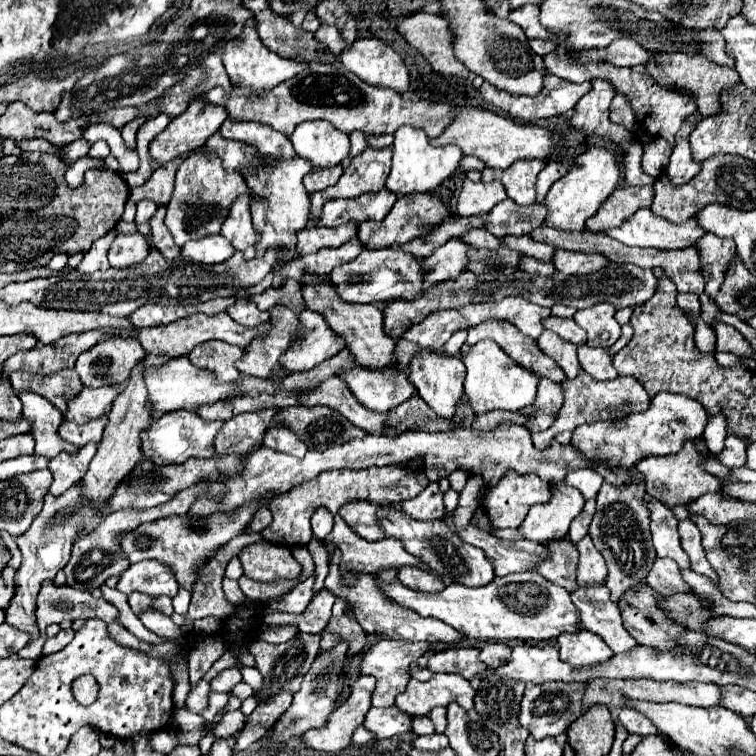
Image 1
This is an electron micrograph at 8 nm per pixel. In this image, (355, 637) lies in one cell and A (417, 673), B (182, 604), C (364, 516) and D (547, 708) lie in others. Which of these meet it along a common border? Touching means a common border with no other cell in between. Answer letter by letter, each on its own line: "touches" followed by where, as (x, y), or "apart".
A: apart
B: apart
C: apart
D: apart

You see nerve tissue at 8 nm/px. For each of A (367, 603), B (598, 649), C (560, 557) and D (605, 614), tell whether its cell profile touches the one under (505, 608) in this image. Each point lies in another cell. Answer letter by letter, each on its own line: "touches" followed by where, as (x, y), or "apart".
A: touches (414, 611)
B: touches (569, 632)
C: touches (553, 583)
D: touches (577, 610)

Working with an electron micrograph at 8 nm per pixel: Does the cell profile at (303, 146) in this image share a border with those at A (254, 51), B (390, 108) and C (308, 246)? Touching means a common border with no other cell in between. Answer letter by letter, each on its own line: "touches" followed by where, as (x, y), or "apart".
A: apart
B: touches (320, 119)
C: apart

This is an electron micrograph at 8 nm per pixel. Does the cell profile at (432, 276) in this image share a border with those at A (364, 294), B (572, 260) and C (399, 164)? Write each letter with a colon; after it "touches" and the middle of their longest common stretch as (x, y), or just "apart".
A: touches (422, 275)
B: apart
C: apart

